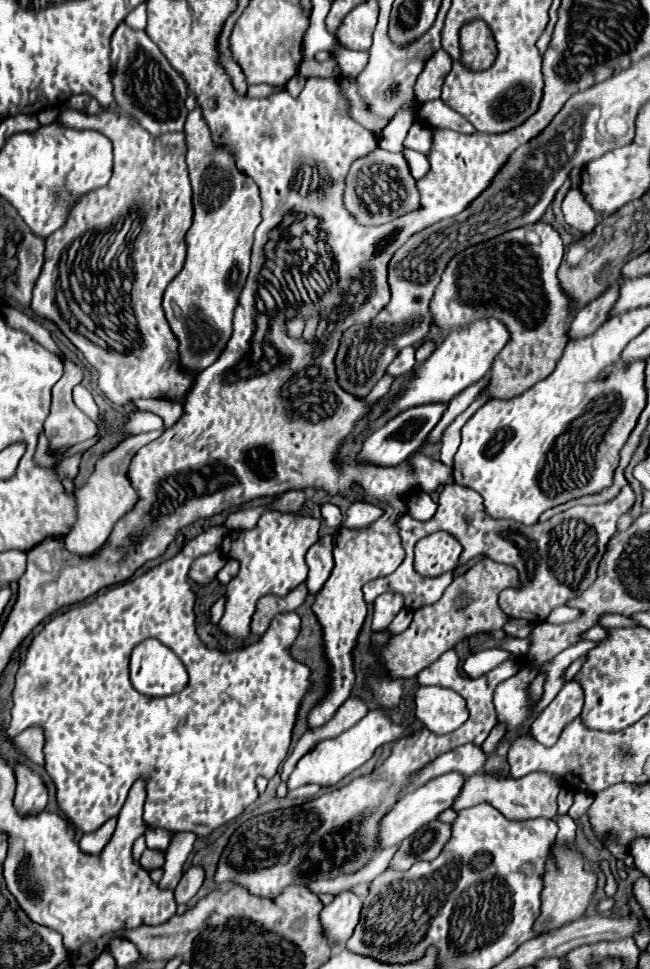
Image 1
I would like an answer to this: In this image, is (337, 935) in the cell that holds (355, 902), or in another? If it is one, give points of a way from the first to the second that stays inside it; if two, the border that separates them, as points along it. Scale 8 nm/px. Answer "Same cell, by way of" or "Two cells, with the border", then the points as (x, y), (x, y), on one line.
Same cell, by way of (350, 920)

